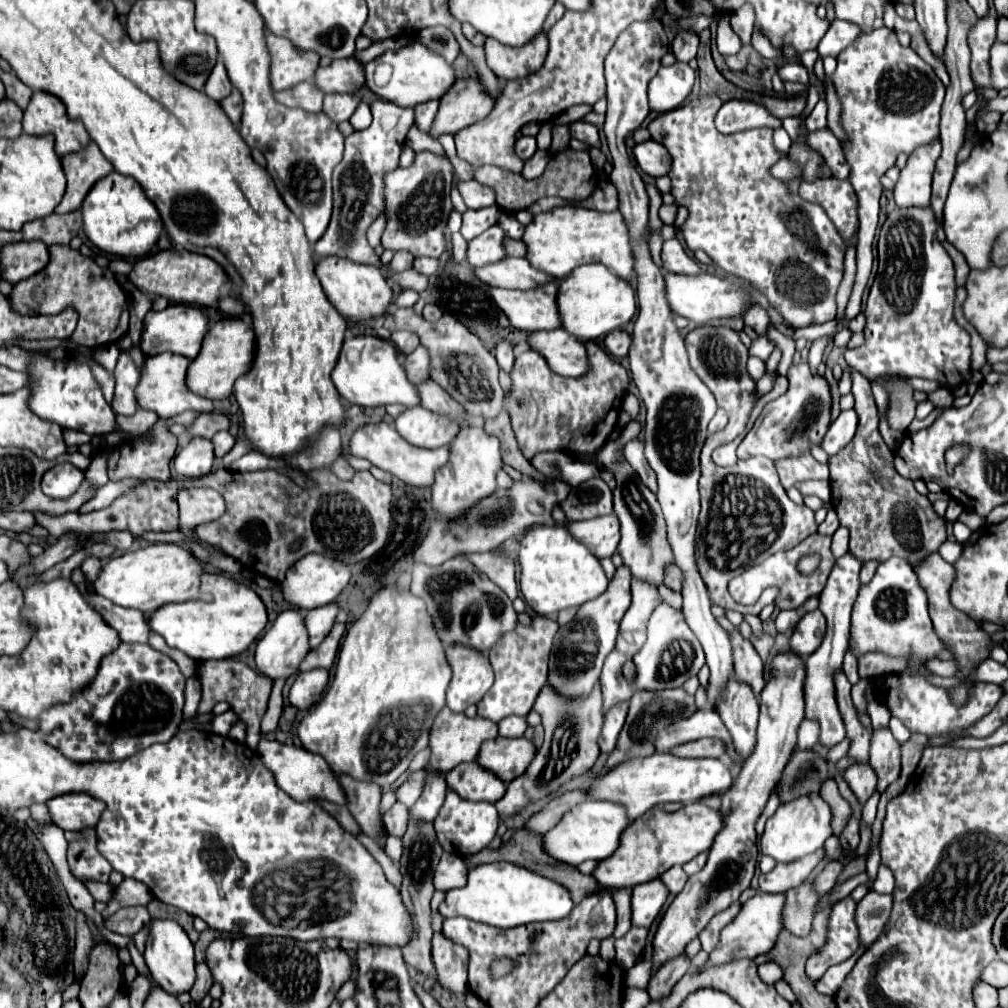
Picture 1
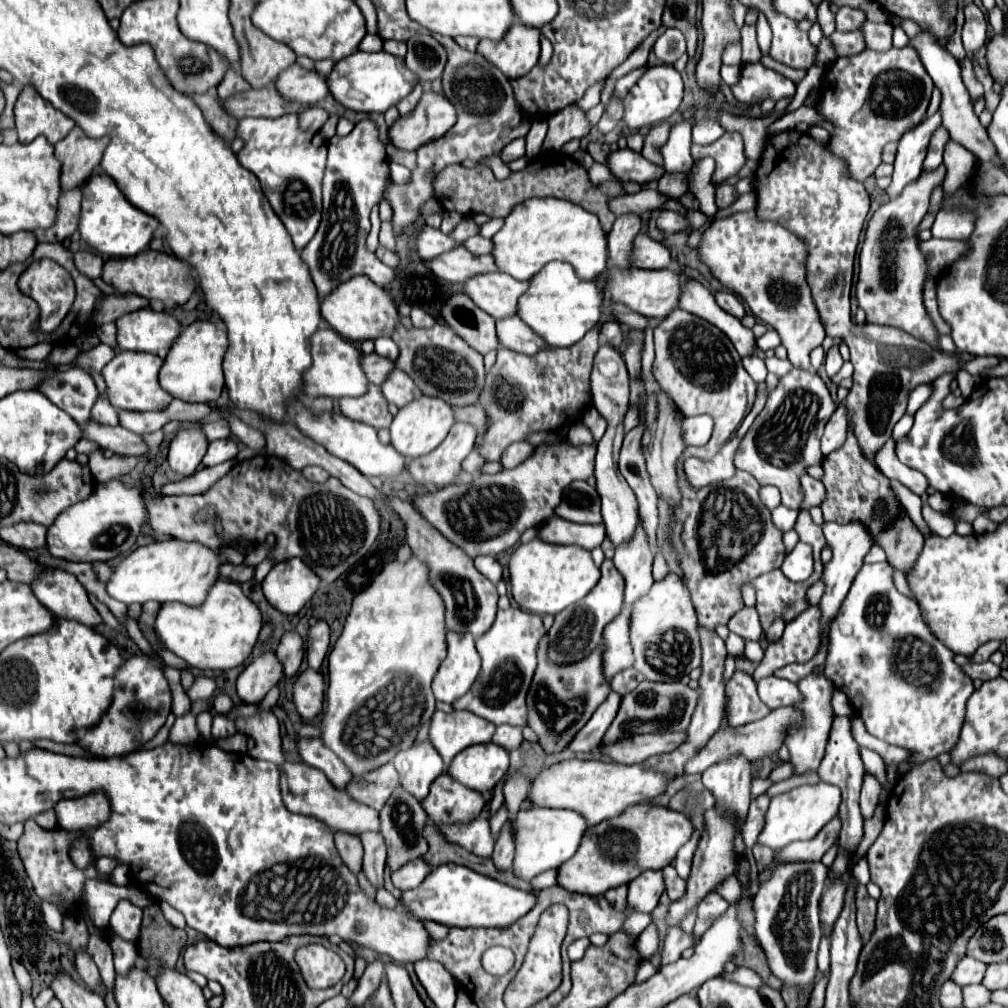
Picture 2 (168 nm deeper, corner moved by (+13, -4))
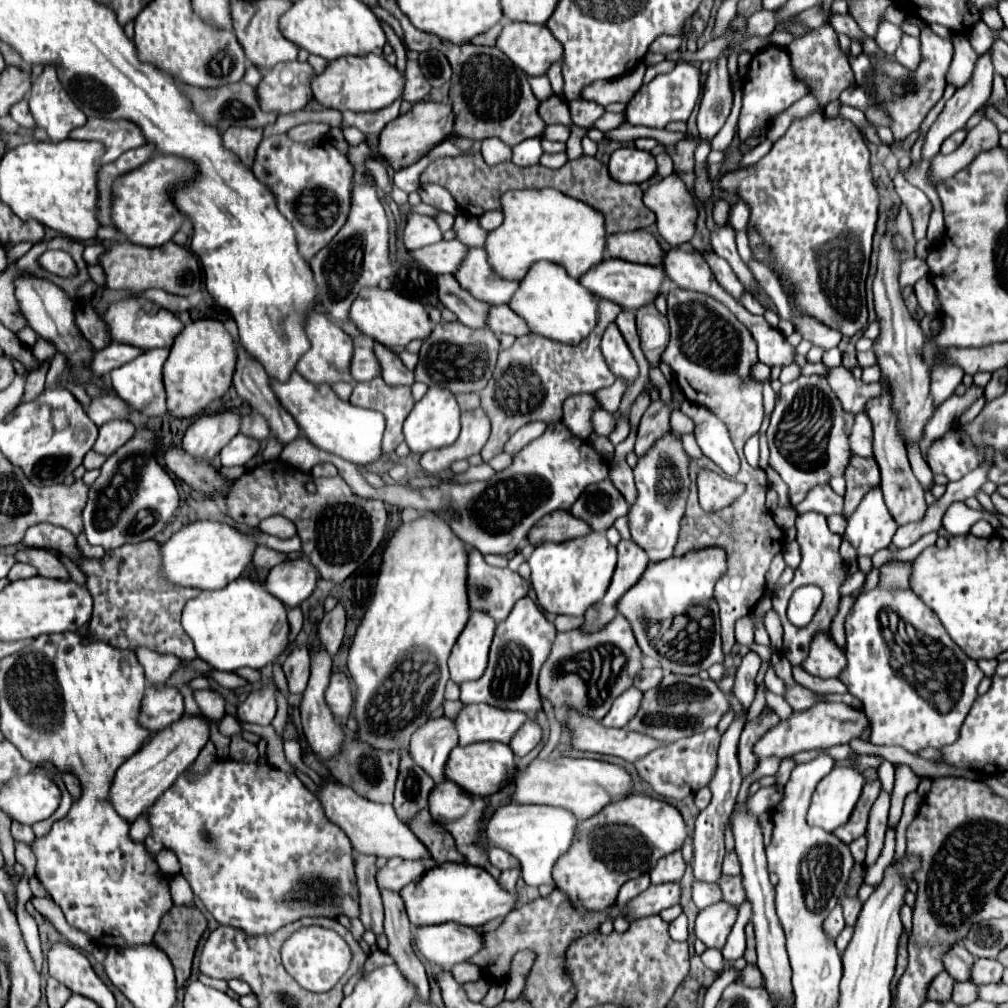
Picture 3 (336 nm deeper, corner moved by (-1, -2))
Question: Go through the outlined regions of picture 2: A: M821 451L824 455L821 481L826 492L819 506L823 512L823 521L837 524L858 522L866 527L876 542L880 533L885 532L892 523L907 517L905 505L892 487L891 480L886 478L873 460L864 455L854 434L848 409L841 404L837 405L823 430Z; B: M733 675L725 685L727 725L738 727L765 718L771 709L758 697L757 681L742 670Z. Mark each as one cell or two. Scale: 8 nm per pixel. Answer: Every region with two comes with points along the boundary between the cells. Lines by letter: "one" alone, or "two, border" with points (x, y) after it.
A: two, border (850, 420), (841, 445), (824, 457)
B: one

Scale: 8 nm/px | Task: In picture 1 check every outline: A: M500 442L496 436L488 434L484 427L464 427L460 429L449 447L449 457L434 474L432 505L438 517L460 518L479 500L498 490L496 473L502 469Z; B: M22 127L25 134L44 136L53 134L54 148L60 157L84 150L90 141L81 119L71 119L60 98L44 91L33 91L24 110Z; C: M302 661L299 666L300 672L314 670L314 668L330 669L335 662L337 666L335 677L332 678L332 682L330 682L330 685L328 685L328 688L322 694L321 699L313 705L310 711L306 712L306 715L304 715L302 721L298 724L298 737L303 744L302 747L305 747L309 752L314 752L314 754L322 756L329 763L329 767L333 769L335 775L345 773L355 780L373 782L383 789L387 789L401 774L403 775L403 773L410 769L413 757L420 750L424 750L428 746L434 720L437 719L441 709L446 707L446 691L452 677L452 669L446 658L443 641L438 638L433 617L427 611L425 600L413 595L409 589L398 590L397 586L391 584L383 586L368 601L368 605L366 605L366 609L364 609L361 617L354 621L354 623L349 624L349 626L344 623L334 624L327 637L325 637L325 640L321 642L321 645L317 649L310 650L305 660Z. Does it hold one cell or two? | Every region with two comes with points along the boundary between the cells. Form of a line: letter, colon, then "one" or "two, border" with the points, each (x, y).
A: one
B: one
C: two, border (347, 626), (339, 643), (336, 661)

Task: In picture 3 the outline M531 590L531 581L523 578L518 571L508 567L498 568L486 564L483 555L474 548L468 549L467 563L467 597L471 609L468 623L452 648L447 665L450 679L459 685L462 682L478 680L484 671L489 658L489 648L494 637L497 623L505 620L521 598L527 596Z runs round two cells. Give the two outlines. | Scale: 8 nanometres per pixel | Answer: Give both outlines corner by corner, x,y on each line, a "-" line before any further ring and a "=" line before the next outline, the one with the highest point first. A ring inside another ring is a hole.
474,548
468,549
467,563
467,597
471,611
483,611
491,616
497,623
505,620
521,598
527,596
531,590
531,581
523,578
518,571
508,567
498,568
486,564
483,555
=
471,611
468,623
452,648
447,665
450,679
459,685
478,680
489,658
497,622
483,611

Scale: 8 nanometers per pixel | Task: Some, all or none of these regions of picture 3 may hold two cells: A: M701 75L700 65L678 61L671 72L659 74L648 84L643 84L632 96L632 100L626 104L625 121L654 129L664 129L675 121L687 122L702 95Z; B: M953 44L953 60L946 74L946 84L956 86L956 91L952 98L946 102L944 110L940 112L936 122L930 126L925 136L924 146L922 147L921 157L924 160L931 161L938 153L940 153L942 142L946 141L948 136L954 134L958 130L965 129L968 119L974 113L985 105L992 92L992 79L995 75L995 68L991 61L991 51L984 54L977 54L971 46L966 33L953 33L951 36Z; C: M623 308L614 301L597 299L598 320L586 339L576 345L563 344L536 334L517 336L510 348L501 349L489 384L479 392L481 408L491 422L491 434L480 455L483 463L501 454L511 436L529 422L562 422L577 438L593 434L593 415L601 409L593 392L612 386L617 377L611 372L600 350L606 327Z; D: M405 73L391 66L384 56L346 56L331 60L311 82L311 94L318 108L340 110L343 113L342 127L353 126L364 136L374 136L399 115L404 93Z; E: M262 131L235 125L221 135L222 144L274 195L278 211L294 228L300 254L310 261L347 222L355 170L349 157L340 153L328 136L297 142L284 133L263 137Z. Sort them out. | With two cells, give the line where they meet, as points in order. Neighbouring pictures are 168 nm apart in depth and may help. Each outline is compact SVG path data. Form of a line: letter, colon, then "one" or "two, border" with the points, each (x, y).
A: one
B: two, border (979, 55), (968, 81), (956, 88)
C: two, border (592, 393), (580, 392), (570, 395), (562, 404), (561, 418)
D: two, border (400, 97), (397, 97), (388, 105), (373, 111), (357, 112), (347, 110), (342, 112)
E: two, border (263, 137), (254, 152), (252, 168)

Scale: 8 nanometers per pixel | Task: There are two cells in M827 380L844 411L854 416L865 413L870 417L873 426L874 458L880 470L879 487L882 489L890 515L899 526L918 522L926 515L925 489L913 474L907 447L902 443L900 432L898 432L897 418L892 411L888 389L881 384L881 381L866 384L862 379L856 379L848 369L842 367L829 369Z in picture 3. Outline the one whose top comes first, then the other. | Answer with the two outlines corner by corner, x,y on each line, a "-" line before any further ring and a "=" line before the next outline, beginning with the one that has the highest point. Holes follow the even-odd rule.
842,367
829,369
827,380
842,409
854,416
865,413
869,400
880,396
884,387
881,381
866,384
=
883,387
882,394
869,400
865,414
870,417
873,426
873,451
874,458
880,470
879,487
882,489
884,501
890,515
899,526
918,522
926,515
927,504
923,484
913,474
907,454
907,447
902,443
898,432
897,418
891,407
891,398
888,389

